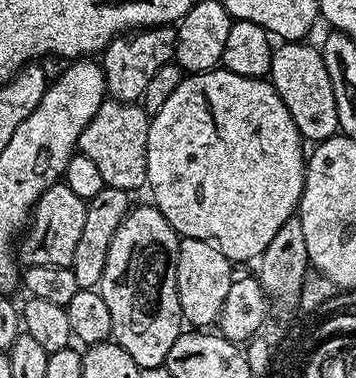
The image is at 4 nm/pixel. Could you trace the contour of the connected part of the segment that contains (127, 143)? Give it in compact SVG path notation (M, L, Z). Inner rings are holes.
M106 100L83 128L77 140L77 150L99 168L106 186L136 192L147 182L147 132L150 125L150 115L141 104Z

